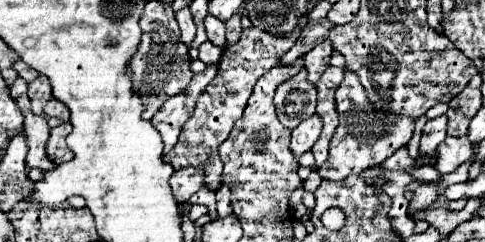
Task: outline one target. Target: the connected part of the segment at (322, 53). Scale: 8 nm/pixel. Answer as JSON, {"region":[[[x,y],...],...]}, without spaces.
{"region":[[[326,39],[326,41],[322,41],[320,45],[316,45],[312,51],[308,51],[308,53],[304,55],[308,79],[310,79],[312,83],[316,83],[316,81],[320,79],[320,73],[328,67],[328,61],[330,61],[332,51],[334,51],[334,49],[332,49],[330,41]]]}

